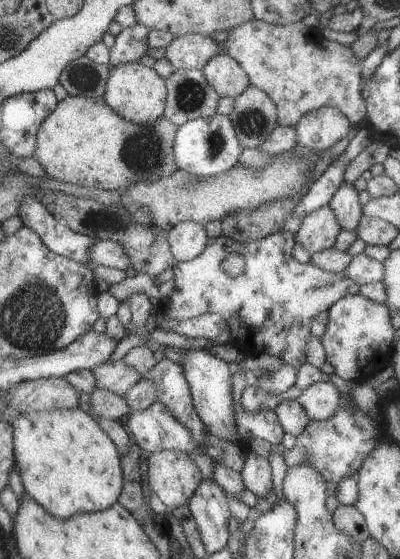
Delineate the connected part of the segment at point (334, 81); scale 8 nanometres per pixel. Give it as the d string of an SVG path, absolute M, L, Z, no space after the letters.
M252 19L232 29L228 34L229 37L223 45L227 47L230 57L244 69L250 85L264 91L276 105L278 126L292 128L307 112L323 106L338 109L352 126L360 125L367 117L366 103L362 97L364 81L361 77L361 67L363 64L356 58L350 45L328 41L321 34L319 27L309 28L303 22L275 25Z

